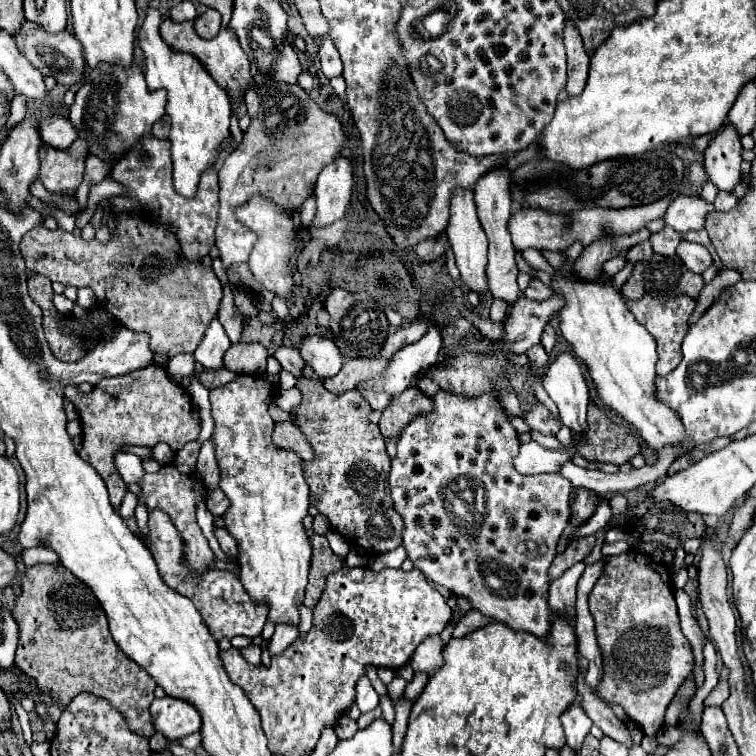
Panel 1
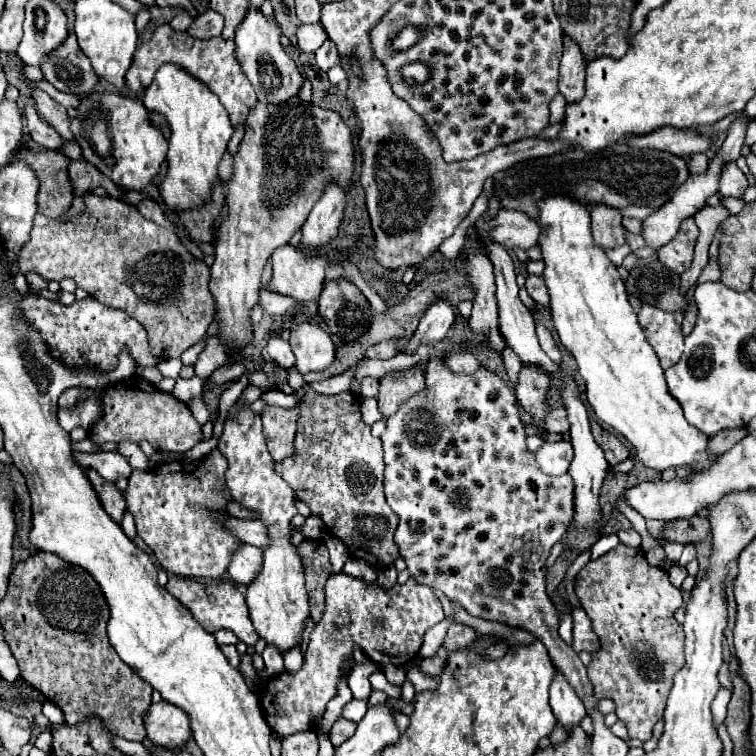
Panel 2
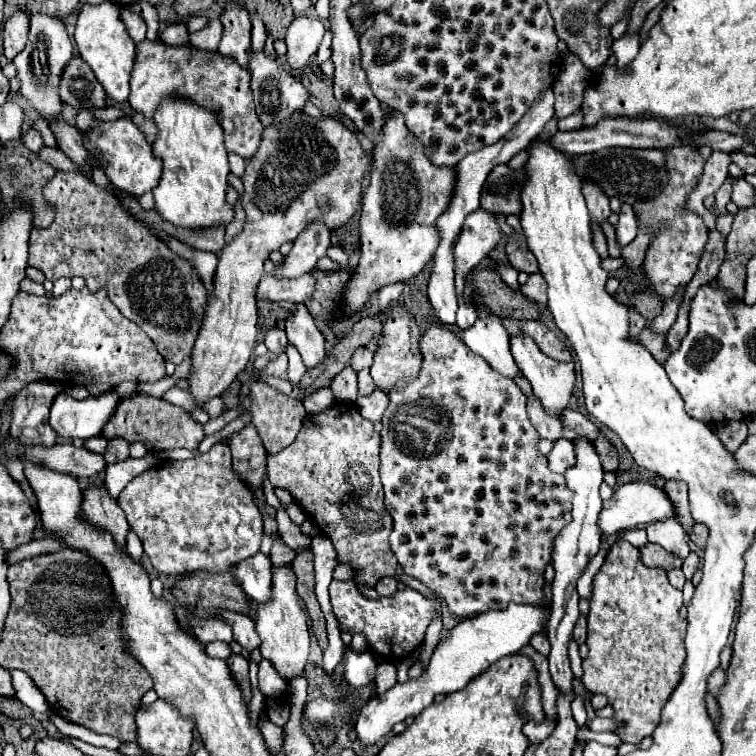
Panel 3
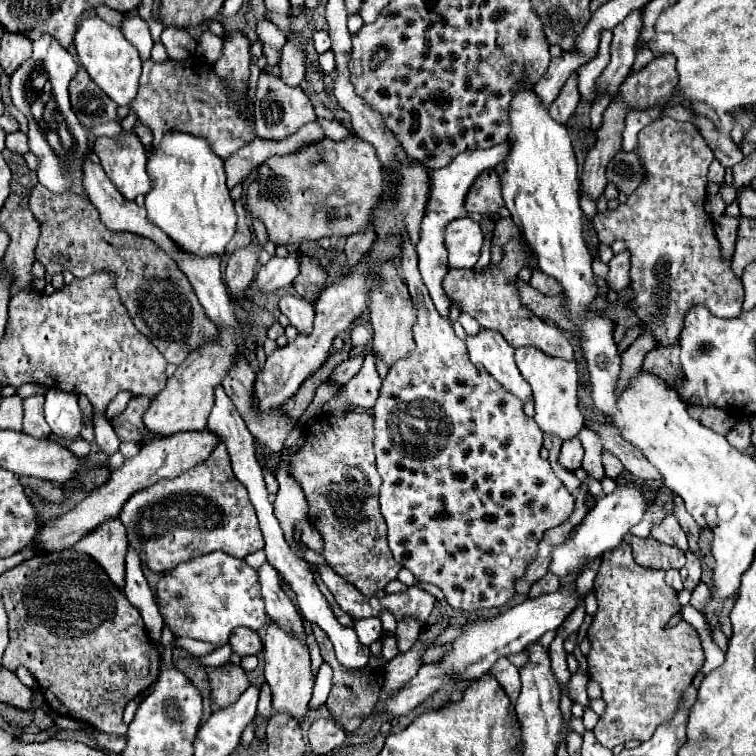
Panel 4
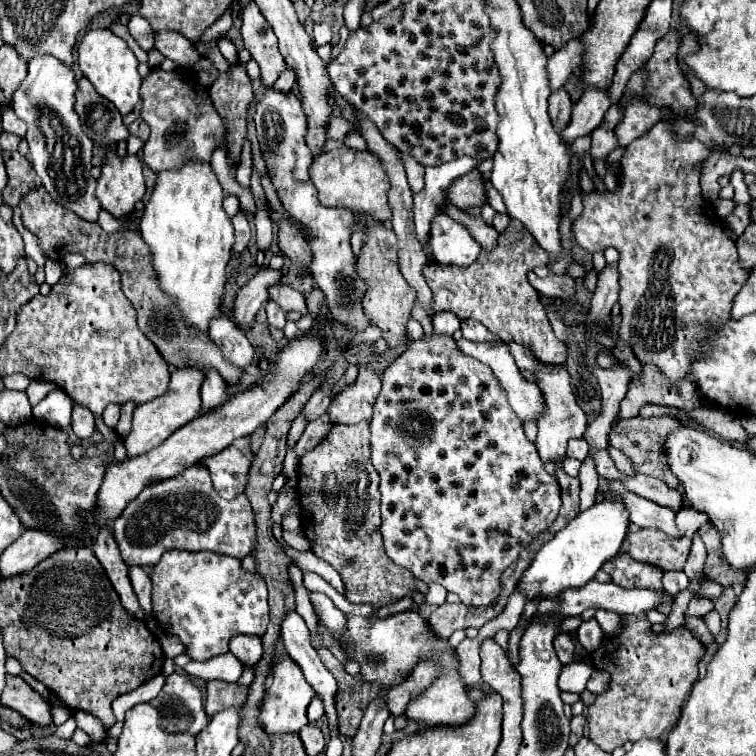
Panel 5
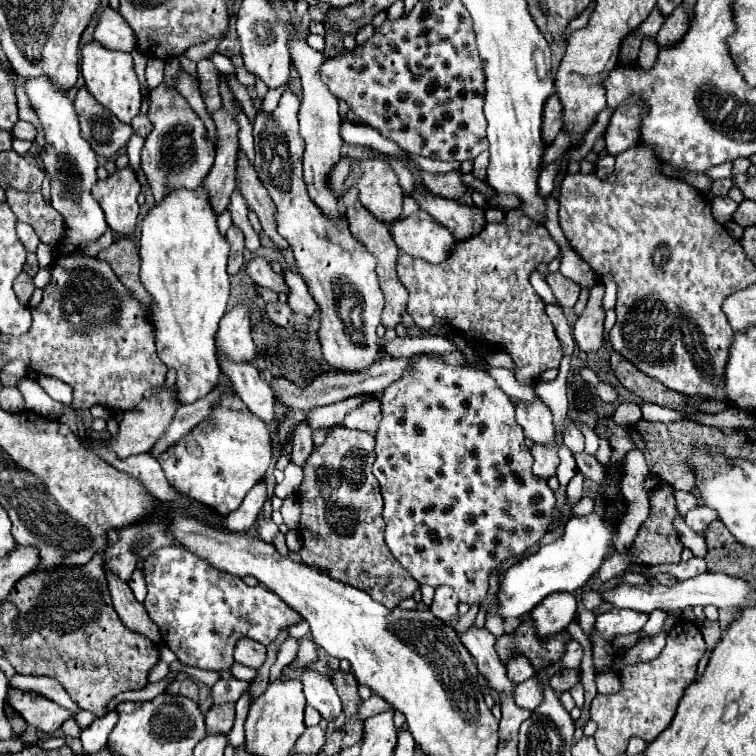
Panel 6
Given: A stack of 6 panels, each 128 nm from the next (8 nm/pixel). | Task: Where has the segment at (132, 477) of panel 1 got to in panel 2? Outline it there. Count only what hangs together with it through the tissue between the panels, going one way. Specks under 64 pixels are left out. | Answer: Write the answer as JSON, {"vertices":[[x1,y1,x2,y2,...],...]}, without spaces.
{"vertices":[[72,452,72,458,78,466,92,468,104,480,110,480,110,482,116,482,118,478,128,478,132,472,128,462,116,452,92,452,92,454]]}

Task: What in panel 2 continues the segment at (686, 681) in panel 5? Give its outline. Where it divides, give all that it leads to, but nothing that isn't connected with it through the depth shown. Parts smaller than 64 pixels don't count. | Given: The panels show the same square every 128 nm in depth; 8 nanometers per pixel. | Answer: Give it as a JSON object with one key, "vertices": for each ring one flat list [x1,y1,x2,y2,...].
{"vertices":[[618,544,614,550,588,562,578,572,576,594,600,640,600,650,592,654,592,662,588,664,588,678,592,682,594,696,612,698,616,704,616,716,626,724,630,738,646,742,652,738,654,724,664,714,672,678,684,666,684,632,674,620,674,612,682,606,682,592,670,584,666,570,654,568,646,562,642,548]]}

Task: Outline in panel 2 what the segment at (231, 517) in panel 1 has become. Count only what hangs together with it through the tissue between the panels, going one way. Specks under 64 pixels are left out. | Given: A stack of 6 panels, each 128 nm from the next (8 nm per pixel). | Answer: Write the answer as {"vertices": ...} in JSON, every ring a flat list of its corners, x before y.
{"vertices":[[232,406,228,420,224,424,224,432,218,440,218,448,224,452,228,460,226,484,230,488,232,498,242,506,260,510,260,520,268,528,270,546,264,550,262,572,258,574,254,584,248,586,246,604,258,636,264,638,266,644,276,646,280,654,284,654,300,646,304,620,310,616,308,596,304,588,304,568,300,564,296,548,290,544,290,520,294,514,298,514,298,510,294,508,296,494,292,492,292,488,288,488,282,476,276,476,274,460,270,458,266,440,262,436,260,416,254,414,250,406,242,410,236,410]]}

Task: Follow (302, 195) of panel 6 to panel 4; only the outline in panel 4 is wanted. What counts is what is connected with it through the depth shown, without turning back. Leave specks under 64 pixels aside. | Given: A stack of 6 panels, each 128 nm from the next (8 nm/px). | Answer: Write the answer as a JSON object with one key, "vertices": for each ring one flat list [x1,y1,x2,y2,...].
{"vertices":[[262,72,256,88,256,136,264,140,282,140,294,134,300,126,316,120,314,108,302,88,288,88,278,76]]}

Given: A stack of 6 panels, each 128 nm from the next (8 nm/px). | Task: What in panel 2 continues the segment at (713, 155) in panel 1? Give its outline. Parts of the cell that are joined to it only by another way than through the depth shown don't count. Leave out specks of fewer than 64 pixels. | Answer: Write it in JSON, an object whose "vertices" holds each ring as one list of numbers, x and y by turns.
{"vertices":[[732,162,726,164,722,168,722,176,720,176,720,194,726,196,734,196,734,198,742,198,742,194,748,188,748,180,746,176,740,172,740,168]]}

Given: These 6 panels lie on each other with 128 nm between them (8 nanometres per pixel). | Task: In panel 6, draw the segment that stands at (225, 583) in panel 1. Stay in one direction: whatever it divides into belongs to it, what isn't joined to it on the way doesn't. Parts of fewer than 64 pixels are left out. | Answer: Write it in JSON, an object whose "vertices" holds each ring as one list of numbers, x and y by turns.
{"vertices":[[240,640,240,644,234,648,234,660,250,668,260,668,266,660,266,648,252,640]]}

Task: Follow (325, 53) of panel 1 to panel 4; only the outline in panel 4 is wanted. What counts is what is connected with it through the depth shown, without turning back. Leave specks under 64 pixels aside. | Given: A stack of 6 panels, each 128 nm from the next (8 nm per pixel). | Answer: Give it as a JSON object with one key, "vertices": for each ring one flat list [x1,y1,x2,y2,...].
{"vertices":[[318,30,318,32,312,36,312,40,314,40,314,48,316,48,318,54,322,54,322,52,326,52,326,50,330,48,330,36,328,36,324,30]]}

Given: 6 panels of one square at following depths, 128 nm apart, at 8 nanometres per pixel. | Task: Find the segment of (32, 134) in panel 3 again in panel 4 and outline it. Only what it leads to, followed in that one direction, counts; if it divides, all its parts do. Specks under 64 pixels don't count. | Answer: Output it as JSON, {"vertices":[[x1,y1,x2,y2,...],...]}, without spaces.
{"vertices":[[12,132,12,134,6,134,6,148,16,152,16,154,26,154,28,152,28,138,24,132]]}

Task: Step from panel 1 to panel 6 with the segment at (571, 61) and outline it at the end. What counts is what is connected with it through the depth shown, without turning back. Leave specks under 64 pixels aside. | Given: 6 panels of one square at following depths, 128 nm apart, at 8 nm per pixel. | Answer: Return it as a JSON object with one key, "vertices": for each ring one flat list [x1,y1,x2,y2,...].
{"vertices":[[552,94,546,104,544,104,544,112,542,112,542,138,544,138,544,144,552,144,552,140,558,136,558,132,562,130,562,124,560,124,560,100,556,100,556,96]]}

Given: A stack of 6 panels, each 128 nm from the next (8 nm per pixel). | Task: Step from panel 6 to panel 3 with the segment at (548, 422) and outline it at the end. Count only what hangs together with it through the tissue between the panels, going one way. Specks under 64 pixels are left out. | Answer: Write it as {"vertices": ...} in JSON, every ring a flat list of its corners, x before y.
{"vertices":[[480,318,476,324,462,332,464,344,480,354,492,370,500,372,506,378,516,378,520,370,510,354,510,336,498,318]]}

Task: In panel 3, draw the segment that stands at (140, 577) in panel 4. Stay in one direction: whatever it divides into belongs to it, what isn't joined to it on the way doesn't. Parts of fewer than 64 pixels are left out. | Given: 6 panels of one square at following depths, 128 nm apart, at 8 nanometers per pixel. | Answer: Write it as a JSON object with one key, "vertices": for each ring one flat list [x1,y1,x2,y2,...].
{"vertices":[[130,530,128,532,128,540,126,540,126,552,128,556,134,560,134,562,140,562,144,550,142,550,142,544,140,544,140,538]]}

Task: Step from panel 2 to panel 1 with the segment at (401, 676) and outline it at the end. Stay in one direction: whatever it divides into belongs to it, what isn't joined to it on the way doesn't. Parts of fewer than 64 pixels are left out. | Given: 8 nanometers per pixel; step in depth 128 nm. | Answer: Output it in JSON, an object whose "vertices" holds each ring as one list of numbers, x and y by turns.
{"vertices":[[396,676,390,684,388,684,388,696,396,702,398,698,402,698,402,694,404,694,404,686,406,686,406,682,404,682,404,678,400,678,400,676]]}

